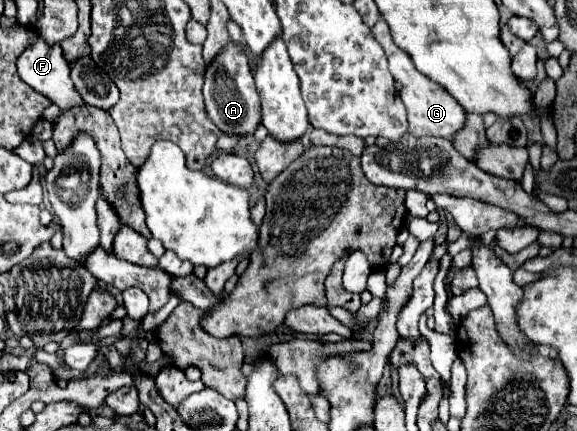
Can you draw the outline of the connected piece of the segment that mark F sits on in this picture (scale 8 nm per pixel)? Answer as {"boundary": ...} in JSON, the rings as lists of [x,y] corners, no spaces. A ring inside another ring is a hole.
{"boundary":[[[35,38],[33,46],[27,46],[27,50],[23,50],[23,54],[17,58],[17,72],[19,78],[29,84],[31,88],[35,88],[37,92],[41,92],[43,96],[47,96],[53,104],[57,104],[61,110],[75,106],[75,104],[83,104],[81,96],[75,92],[73,82],[69,78],[69,64],[63,58],[63,48],[61,46],[47,46],[47,42],[43,42],[43,38]]]}

